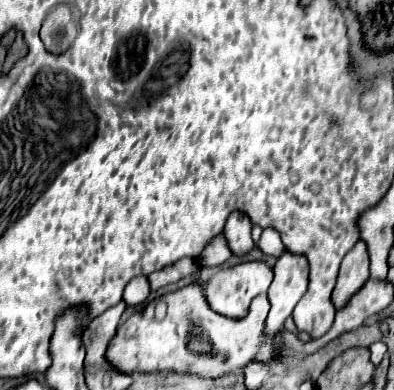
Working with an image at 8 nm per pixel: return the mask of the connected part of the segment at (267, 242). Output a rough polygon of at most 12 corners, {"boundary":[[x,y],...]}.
{"boundary":[[272,227],[262,231],[258,247],[266,255],[280,257],[286,249]]}

